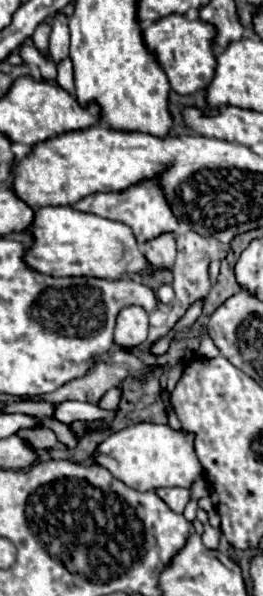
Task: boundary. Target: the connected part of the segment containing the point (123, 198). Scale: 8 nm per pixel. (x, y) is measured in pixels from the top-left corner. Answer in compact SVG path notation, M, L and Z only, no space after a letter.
M151 178L151 180L143 180L135 186L129 186L127 190L121 192L95 192L91 196L85 196L83 200L73 204L75 210L79 212L89 212L89 214L97 214L101 218L109 218L109 220L117 220L127 224L133 230L133 236L137 240L137 244L143 244L147 240L153 240L165 232L177 232L179 228L179 220L173 214L171 206L167 204L165 192L159 184L159 180Z

